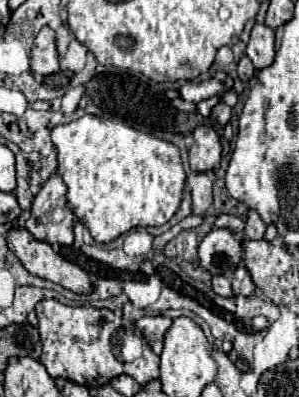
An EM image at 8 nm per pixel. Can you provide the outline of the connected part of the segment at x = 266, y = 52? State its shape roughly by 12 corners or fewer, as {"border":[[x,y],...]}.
{"border":[[255,24],[245,54],[257,70],[275,60],[275,32]]}

